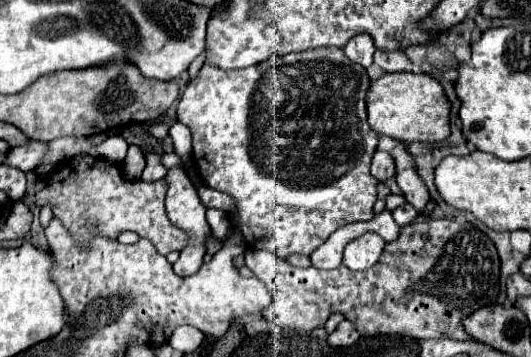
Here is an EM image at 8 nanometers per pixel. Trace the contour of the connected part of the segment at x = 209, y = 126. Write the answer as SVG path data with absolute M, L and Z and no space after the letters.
M312 48L312 50L298 52L298 54L272 56L270 60L264 60L256 66L248 66L242 70L220 70L220 68L212 68L210 64L204 64L202 70L198 72L198 78L188 84L188 88L184 90L184 94L178 100L176 118L182 124L186 124L192 132L192 140L194 140L192 162L196 166L196 172L200 174L202 182L206 186L220 190L220 192L234 198L236 212L234 212L234 216L230 216L230 222L232 222L232 228L244 238L246 246L266 248L282 260L292 256L292 254L308 256L312 250L316 250L320 244L324 244L324 240L332 232L336 232L344 224L374 218L372 206L376 202L378 180L370 174L370 160L376 152L376 142L380 136L376 132L372 132L372 128L366 122L364 98L366 98L368 84L370 84L370 78L366 74L366 70L360 64L354 64L352 60L348 60L344 50L340 50L340 48Z

